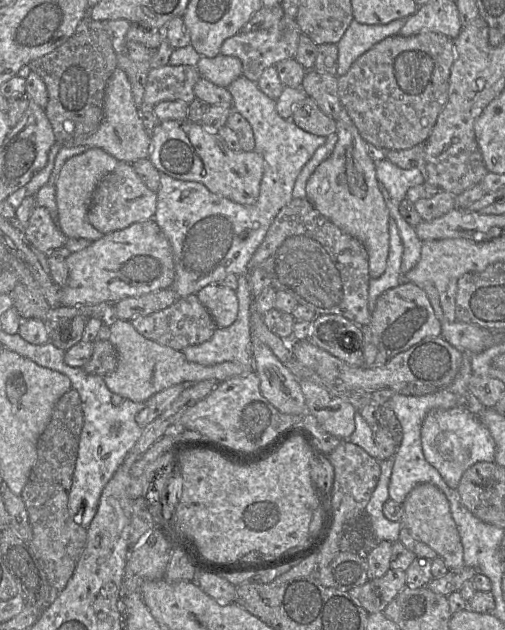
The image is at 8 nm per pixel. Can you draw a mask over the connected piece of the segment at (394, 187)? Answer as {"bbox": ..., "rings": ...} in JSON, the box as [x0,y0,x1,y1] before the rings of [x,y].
{"bbox":[374,159,425,204],"rings":[[[388,159],[374,160],[379,184],[388,191],[391,199],[399,204],[406,199],[407,191],[425,183],[418,168],[402,169]]]}

